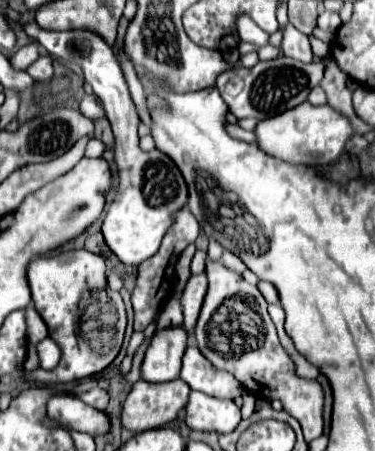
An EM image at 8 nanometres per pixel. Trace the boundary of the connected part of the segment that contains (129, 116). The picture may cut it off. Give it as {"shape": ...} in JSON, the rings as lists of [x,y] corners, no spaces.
{"shape":[[[34,20],[26,22],[24,32],[38,40],[50,56],[64,58],[80,64],[84,70],[86,82],[92,86],[94,94],[102,98],[106,116],[112,124],[116,136],[116,164],[118,164],[118,188],[116,198],[108,206],[106,218],[102,222],[102,234],[108,248],[118,256],[122,264],[138,266],[140,262],[154,256],[160,248],[162,236],[166,234],[168,226],[172,224],[172,214],[186,206],[188,190],[180,170],[162,154],[160,150],[142,152],[138,146],[138,132],[136,132],[136,106],[130,98],[126,80],[122,70],[112,54],[112,48],[102,42],[102,38],[88,30],[66,30],[66,32],[48,32],[42,30]]]}

